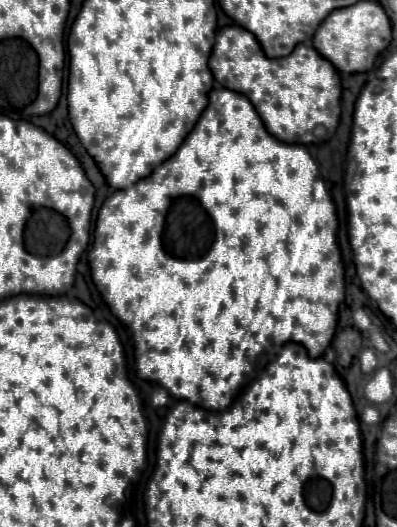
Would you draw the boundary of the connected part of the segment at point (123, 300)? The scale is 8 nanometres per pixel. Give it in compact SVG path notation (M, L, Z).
M217 87L209 93L207 109L201 113L197 127L193 127L193 131L187 135L179 151L173 157L169 157L165 163L161 163L149 177L139 179L135 185L127 189L115 191L103 203L97 215L93 247L87 259L93 283L101 299L107 303L111 313L133 331L137 375L145 381L159 383L163 389L167 389L171 397L179 401L187 401L197 407L205 407L209 411L225 411L233 403L237 391L245 389L247 383L253 379L253 365L257 365L259 355L271 357L285 343L299 343L309 351L311 359L317 359L329 347L337 325L337 309L345 297L343 265L339 259L335 231L337 231L335 205L323 181L319 179L319 169L311 159L311 155L307 153L307 149L303 153L303 145L277 141L273 135L265 131L261 117L257 115L255 107L245 95Z

